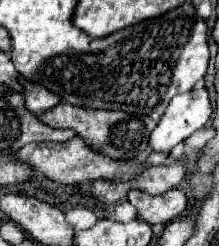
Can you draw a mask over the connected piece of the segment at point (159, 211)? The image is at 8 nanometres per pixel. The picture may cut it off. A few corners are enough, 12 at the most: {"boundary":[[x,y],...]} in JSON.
{"boundary":[[179,189],[159,197],[129,191],[127,201],[137,209],[137,219],[165,225],[187,207]]}

